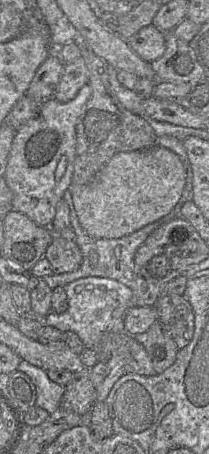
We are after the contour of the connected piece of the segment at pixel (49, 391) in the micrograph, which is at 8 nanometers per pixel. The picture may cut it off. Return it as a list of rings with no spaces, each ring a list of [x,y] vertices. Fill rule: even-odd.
[[[22,360],[19,363],[18,371],[25,373],[35,385],[35,406],[46,410],[49,414],[54,413],[60,408],[65,386],[51,381],[47,376],[46,371],[25,360]]]

